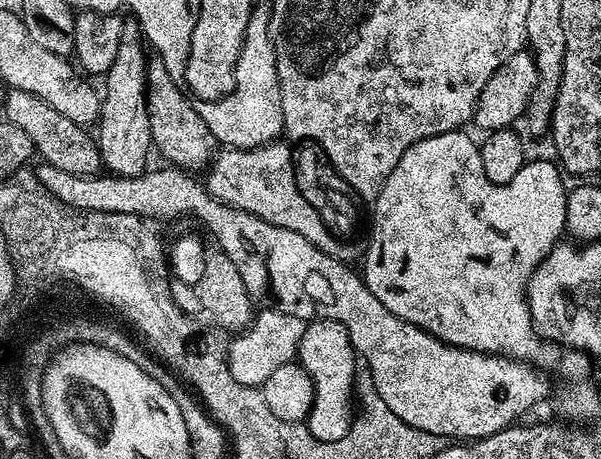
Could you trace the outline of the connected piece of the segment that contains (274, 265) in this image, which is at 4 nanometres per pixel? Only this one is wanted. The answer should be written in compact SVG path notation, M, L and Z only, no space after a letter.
M46 164L39 165L35 170L38 184L46 190L46 192L61 203L62 206L68 206L74 212L84 212L87 210L95 210L97 212L111 212L112 214L134 214L146 220L154 220L153 218L177 218L180 214L190 214L193 218L198 218L211 233L214 234L216 245L223 248L223 252L227 252L227 256L231 256L231 264L235 264L235 268L239 268L239 276L243 276L243 284L247 288L250 298L260 300L261 297L270 298L272 309L279 312L287 312L291 316L299 316L300 318L309 320L314 317L313 306L318 311L320 317L330 318L339 324L343 324L343 328L347 328L347 332L351 336L351 344L357 351L357 357L371 372L373 383L375 384L375 392L379 392L379 400L391 412L395 412L395 416L399 416L400 420L405 421L412 430L422 430L423 432L434 433L437 436L443 436L448 440L476 440L478 438L487 438L499 432L506 430L508 426L520 423L521 418L528 410L533 410L545 397L549 394L549 382L544 373L537 367L529 365L528 362L517 362L514 358L505 358L502 354L482 354L480 350L464 350L462 346L452 346L443 340L439 340L435 335L430 334L428 330L419 328L415 324L411 324L407 320L403 320L399 316L395 316L395 312L390 312L385 305L375 297L375 292L371 292L371 288L367 288L364 277L360 273L357 274L352 265L346 264L332 258L330 254L325 254L319 248L315 248L315 244L311 244L311 240L303 240L303 236L299 236L299 232L291 232L291 228L279 228L275 224L267 224L267 220L263 220L254 214L248 214L242 210L236 210L233 206L228 206L211 196L211 192L200 181L197 182L192 173L186 172L180 168L165 168L169 170L153 170L140 174L138 178L118 178L116 176L85 176L75 175L73 172L63 172L60 168L48 166Z

